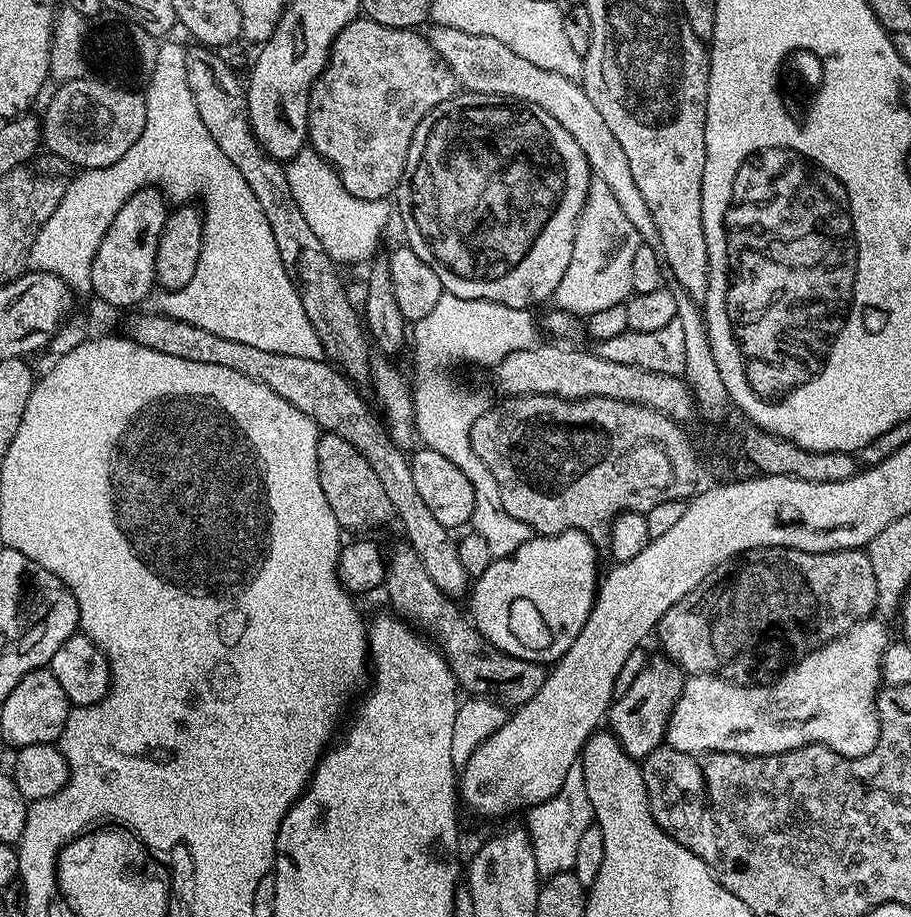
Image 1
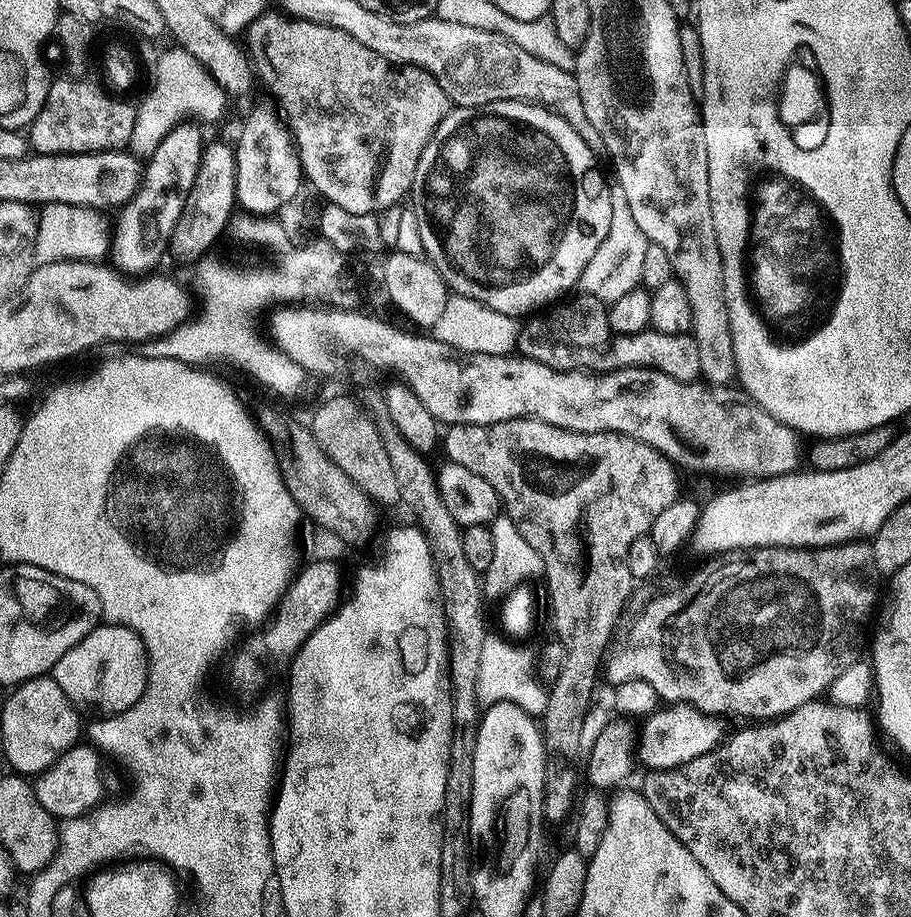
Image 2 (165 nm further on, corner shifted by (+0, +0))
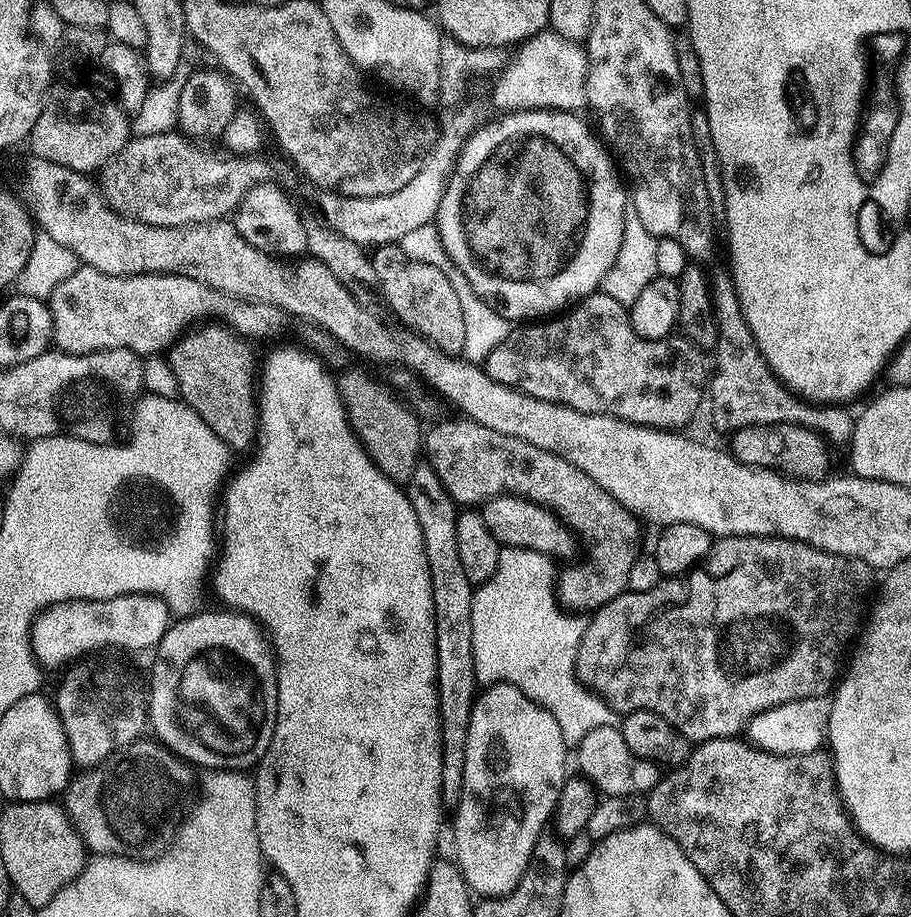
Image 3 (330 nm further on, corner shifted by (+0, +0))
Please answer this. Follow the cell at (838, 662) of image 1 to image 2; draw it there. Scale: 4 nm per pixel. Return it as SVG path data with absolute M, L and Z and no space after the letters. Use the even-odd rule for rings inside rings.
M684 704L661 707L643 721L644 729L638 732L638 760L645 764L646 769L661 772L667 768L677 768L721 743L721 724L715 717L705 716Z

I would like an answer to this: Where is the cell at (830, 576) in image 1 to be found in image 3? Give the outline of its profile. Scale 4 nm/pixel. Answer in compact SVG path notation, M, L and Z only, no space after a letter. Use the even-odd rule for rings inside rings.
M722 536L713 539L711 550L705 554L704 559L695 568L683 572L680 576L662 578L658 582L658 586L654 586L654 590L642 590L641 592L625 590L621 596L615 596L610 602L606 602L601 608L597 608L591 613L590 619L592 621L589 619L585 623L584 633L578 646L576 678L588 691L596 693L601 700L608 703L613 712L627 714L638 710L650 710L671 722L676 731L689 742L723 740L735 737L747 729L749 722L755 716L770 710L774 706L782 706L786 702L794 702L811 696L822 696L833 691L834 685L841 675L846 653L861 631L862 621L866 616L866 605L874 592L872 576L874 576L874 569L866 562L855 560L849 556L823 552L821 548L815 548L801 540L784 540L781 536ZM724 572L732 574L732 604L710 608L710 622L706 622L706 626L698 628L700 632L694 632L694 636L698 634L696 640L692 640L692 634L688 638L680 640L680 636L674 636L674 634L660 634L660 638L656 638L654 634L648 632L648 630L652 630L652 626L648 626L650 616L656 616L656 612L660 608L672 608L672 600L676 600L688 588L688 584L694 580L696 574L704 574L704 576L710 578L710 576L718 576L718 574L724 574Z

